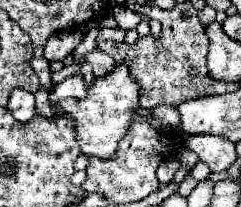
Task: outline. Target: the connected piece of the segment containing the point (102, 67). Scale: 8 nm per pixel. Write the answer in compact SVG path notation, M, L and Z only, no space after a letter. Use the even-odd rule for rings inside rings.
M94 49L94 51L92 51L92 53L88 53L84 59L92 65L92 69L94 69L94 75L96 75L96 77L106 75L106 73L108 73L108 71L112 71L112 67L116 65L116 63L114 63L114 59L112 59L110 55L102 53L100 49Z

